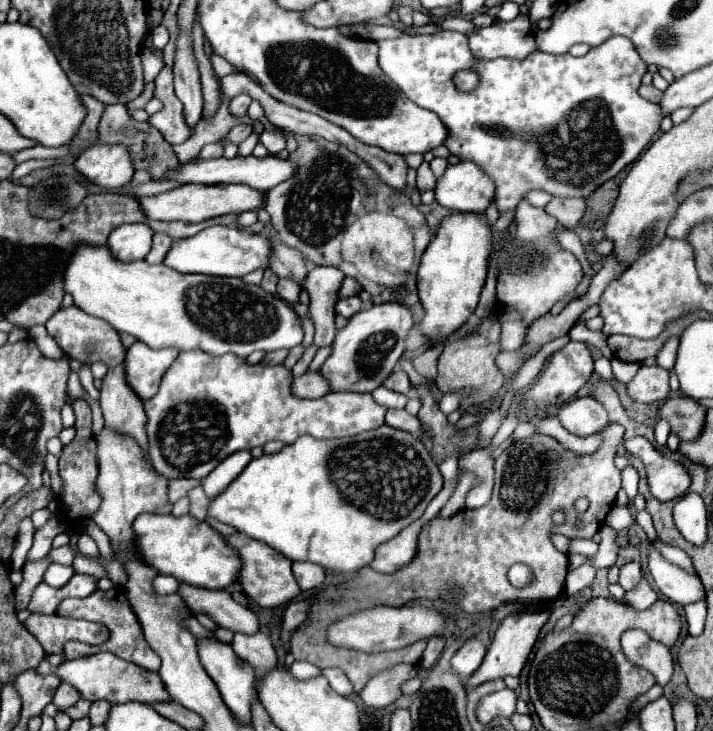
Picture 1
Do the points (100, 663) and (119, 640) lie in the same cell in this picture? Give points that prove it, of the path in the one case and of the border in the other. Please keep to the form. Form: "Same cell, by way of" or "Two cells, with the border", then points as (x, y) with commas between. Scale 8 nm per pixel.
Two cells, with the border (65, 659), (88, 657), (100, 652), (112, 652), (112, 654), (119, 656), (122, 660), (133, 662), (140, 666), (140, 668), (147, 670)

